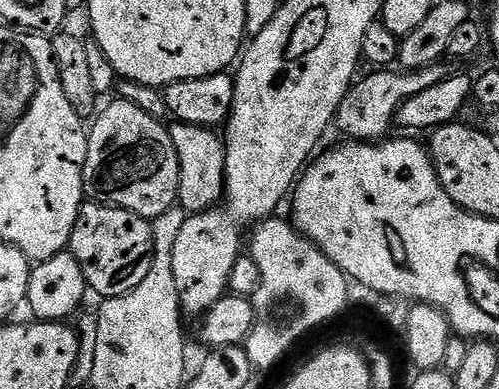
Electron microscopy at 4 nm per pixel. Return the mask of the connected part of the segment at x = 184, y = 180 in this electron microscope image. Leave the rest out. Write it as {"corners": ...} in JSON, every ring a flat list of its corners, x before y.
{"corners":[[175,121,169,132,173,139,173,147,177,151,179,164,179,200,178,208,188,215,208,213,224,200,225,186,225,155,227,146,224,138,219,137,214,128,206,125,190,125,188,122]]}

